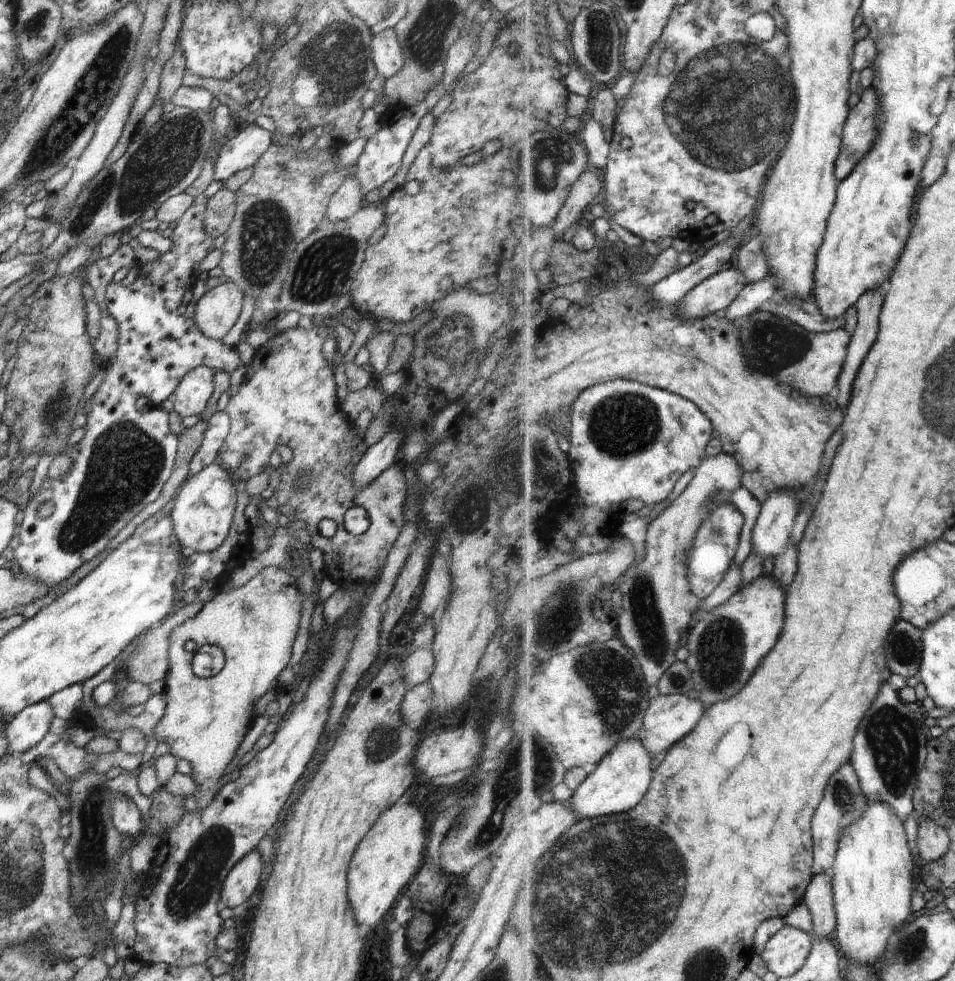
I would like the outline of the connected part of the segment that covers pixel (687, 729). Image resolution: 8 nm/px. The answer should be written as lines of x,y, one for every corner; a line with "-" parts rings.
659,694
651,700
642,734
645,736
649,749
655,754
666,752
685,736
688,736
702,720
708,707
702,699
692,699
688,695
662,695

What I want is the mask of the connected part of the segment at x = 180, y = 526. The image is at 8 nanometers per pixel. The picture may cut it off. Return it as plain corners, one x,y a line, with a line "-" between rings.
219,461
187,478
176,495
175,506
170,512
174,534
183,547
192,549
194,553
209,553
224,542
237,505
235,485
233,476

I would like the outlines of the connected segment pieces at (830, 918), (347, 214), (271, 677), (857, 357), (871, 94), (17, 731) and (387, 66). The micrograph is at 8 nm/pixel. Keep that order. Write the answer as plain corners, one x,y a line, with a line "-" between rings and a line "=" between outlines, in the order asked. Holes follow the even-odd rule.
832,872
815,875
805,900
812,909
815,932
823,939
836,938
839,920
835,901
835,880
=
352,175
336,189
330,199
327,215
325,216
332,222
338,222
350,218
360,207
364,205
364,194
359,180
=
295,562
295,569
292,569
290,566
284,568
278,568
276,566
268,566
260,570
254,577
252,577
246,584
234,587
233,589
223,589
212,598
212,600
207,603
202,604
201,609
189,619
186,619
184,623
179,624
169,636
169,649
168,649
168,672
165,678
165,690
166,694
166,705
164,710
164,715
156,724
154,730
154,738
158,743
166,743
169,746
169,753
173,754
177,758
182,758
190,762
192,767
192,780
196,784
196,790
192,794
192,808
198,808
200,810
205,809
209,804
214,800
214,797
217,797
220,789
228,783
226,781
224,772
228,770
230,762
234,756
236,756
236,750
240,746
244,736
248,732
250,725
257,716
254,708
254,704
258,698
266,694
270,690
271,686
276,685
277,681
280,679
281,672
287,668
290,658
292,658
292,645
298,634
298,628
300,624
300,616
302,612
302,602
304,602
304,591
296,583
297,577
300,577
304,571
303,566
300,566
-
204,644
218,644
218,646
223,650
225,656
225,663
222,667
222,670
210,678
200,678
194,674
192,668
192,659
195,653
195,649
201,647
=
886,286
867,292
857,304
859,322
853,336
847,363
839,380
837,401
845,410
851,401
853,388
864,361
876,344
881,331
881,312
885,305
=
876,88
866,90
862,100
851,110
844,129
843,151
836,167
841,181
846,180
875,149
881,135
882,110
883,100
=
47,700
24,707
2,732
9,744
9,754
21,755
36,746
49,733
54,717
52,706
=
392,27
376,33
371,38
371,55
378,75
389,79
404,64
404,55
397,34

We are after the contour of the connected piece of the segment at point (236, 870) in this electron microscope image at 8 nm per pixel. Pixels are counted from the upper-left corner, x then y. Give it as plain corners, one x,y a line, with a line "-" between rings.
258,851
244,855
228,873
220,893
220,906
236,908
244,904
258,889
258,880
264,868

